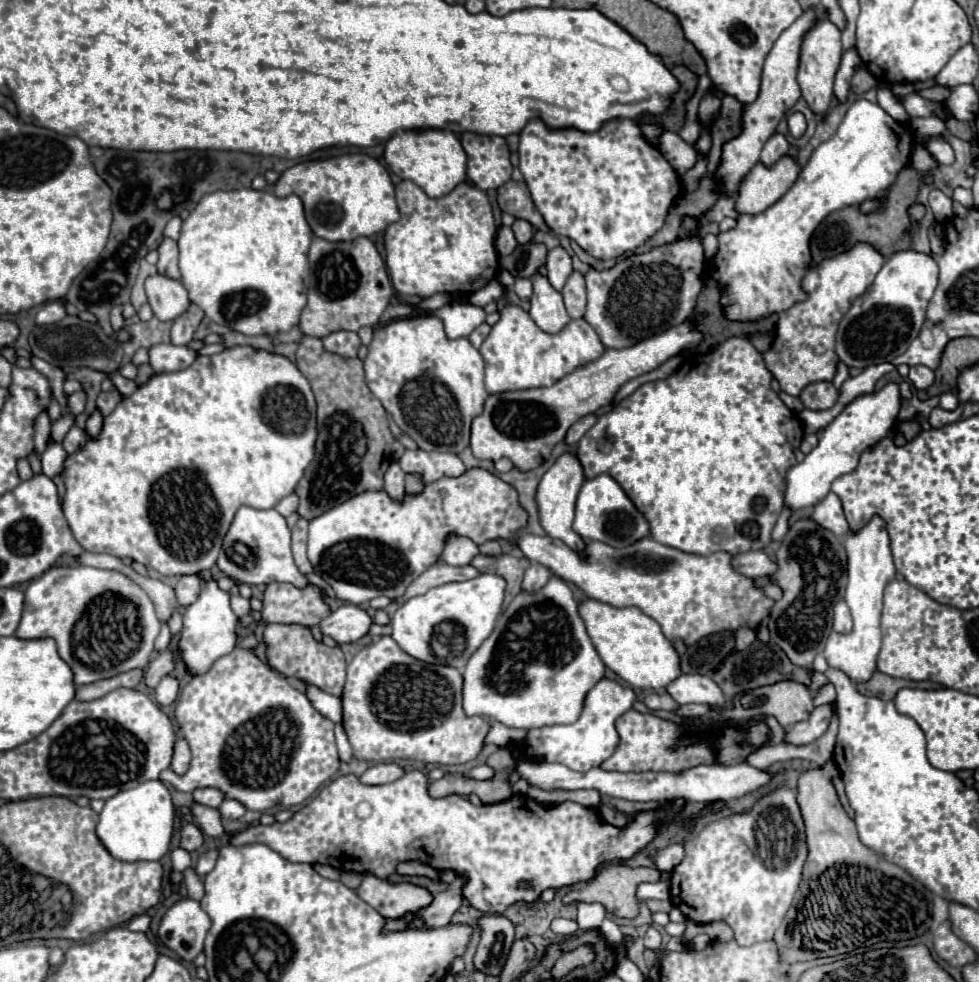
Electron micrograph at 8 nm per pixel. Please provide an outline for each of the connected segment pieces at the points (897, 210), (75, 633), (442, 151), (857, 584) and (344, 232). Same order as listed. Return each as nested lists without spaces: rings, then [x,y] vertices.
[[[907,166],[907,170],[899,172],[899,178],[895,180],[895,184],[891,184],[891,194],[887,196],[887,210],[883,210],[883,214],[871,214],[871,218],[863,218],[863,214],[859,214],[855,206],[829,214],[811,236],[811,242],[809,242],[811,266],[817,266],[825,258],[833,258],[837,254],[847,252],[857,242],[871,244],[883,256],[891,256],[899,250],[909,250],[911,248],[911,234],[909,234],[911,218],[907,210],[911,204],[915,204],[917,192],[919,192],[919,174],[917,170]]]
[[[51,566],[39,578],[31,580],[25,590],[23,616],[15,636],[19,638],[55,638],[61,658],[71,666],[75,684],[91,684],[113,678],[133,668],[147,668],[153,652],[153,640],[159,634],[159,620],[151,598],[129,576],[115,570],[91,566]]]
[[[423,130],[395,134],[385,144],[385,162],[391,172],[403,180],[413,180],[427,196],[441,198],[449,194],[457,184],[467,180],[467,154],[453,132],[447,130]]]
[[[873,518],[863,530],[847,534],[847,592],[845,600],[853,614],[853,630],[847,634],[831,632],[825,644],[823,656],[829,668],[845,672],[851,682],[863,684],[877,670],[877,654],[881,650],[881,608],[883,608],[883,590],[895,578],[895,564],[891,558],[887,530],[881,518]]]
[[[343,154],[327,160],[309,160],[295,164],[281,174],[273,186],[273,194],[279,198],[291,194],[299,196],[313,234],[329,242],[373,236],[399,220],[391,176],[375,158],[367,154]]]

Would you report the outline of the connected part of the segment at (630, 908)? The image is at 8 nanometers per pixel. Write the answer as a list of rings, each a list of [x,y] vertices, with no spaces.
[[[625,864],[617,866],[605,866],[585,888],[571,890],[563,896],[563,904],[571,902],[601,902],[605,910],[613,916],[619,914],[619,918],[635,918],[639,914],[639,900],[635,898],[635,890],[641,882],[659,882],[661,872],[657,868],[629,868]]]

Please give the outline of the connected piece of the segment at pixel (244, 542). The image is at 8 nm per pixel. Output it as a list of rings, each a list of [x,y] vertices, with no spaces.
[[[241,506],[233,518],[233,524],[223,540],[217,566],[237,582],[243,584],[271,584],[289,582],[297,588],[305,588],[307,578],[297,570],[291,556],[291,530],[285,518],[277,510],[255,510],[251,506]]]

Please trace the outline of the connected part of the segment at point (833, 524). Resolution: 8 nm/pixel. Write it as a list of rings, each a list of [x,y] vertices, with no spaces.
[[[831,492],[819,506],[815,506],[811,520],[819,526],[823,526],[825,530],[833,532],[837,538],[845,536],[847,530],[847,520],[843,518],[843,508],[839,506],[839,498],[835,498],[835,494]]]

